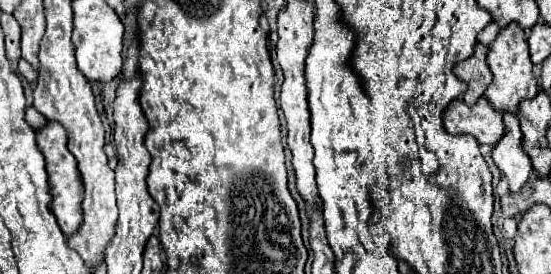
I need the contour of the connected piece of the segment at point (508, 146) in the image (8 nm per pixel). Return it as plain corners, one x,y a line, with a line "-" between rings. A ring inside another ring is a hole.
503,114
503,122
505,122
505,136
497,142
497,146
493,148
493,162
495,166
501,170
501,174
507,178
509,182
509,190
513,194
519,194
521,188
525,186
525,182
531,176
531,160
527,158
527,154
521,150
521,128
519,128
519,118
517,116
507,116

